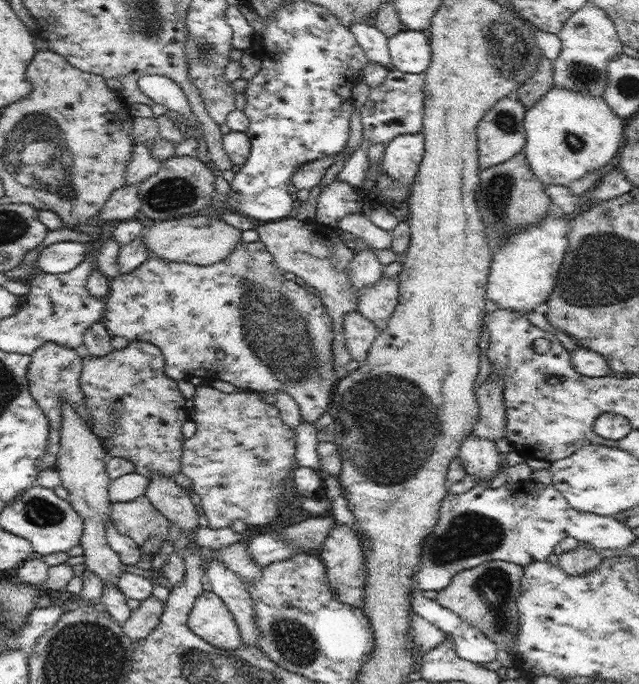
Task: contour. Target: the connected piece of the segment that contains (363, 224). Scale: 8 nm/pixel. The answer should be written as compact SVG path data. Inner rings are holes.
M363 212L343 216L337 228L361 238L371 248L390 249L392 234L376 226Z

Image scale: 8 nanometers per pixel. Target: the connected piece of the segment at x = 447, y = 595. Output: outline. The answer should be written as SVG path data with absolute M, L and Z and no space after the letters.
M490 560L456 574L446 588L437 591L435 601L482 631L498 648L512 649L519 633L518 595L524 567L502 560Z

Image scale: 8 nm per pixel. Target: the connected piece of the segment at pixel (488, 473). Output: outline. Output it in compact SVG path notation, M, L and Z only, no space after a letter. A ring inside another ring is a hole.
M473 433L464 438L457 456L461 459L465 472L482 482L490 482L500 472L500 466L503 466L495 443Z

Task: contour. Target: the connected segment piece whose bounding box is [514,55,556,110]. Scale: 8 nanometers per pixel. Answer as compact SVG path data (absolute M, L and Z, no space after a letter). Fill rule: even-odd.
M541 56L536 72L516 91L514 96L526 110L542 100L542 97L556 86L553 83L553 61Z

